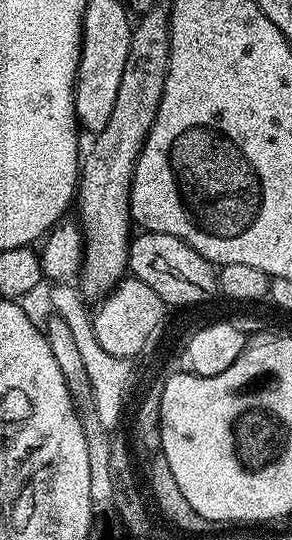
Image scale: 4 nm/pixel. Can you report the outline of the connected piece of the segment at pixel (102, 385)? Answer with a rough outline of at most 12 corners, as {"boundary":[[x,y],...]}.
{"boundary":[[55,283],[50,310],[65,319],[91,387],[92,408],[114,430],[127,397],[121,369],[95,337],[78,286]]}

